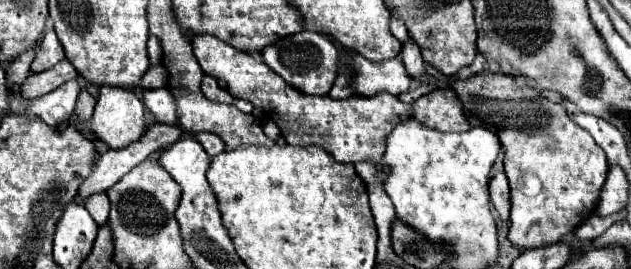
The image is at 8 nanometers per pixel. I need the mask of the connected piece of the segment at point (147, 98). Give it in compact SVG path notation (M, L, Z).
M142 89L140 97L155 121L168 124L177 122L176 105L168 89Z

